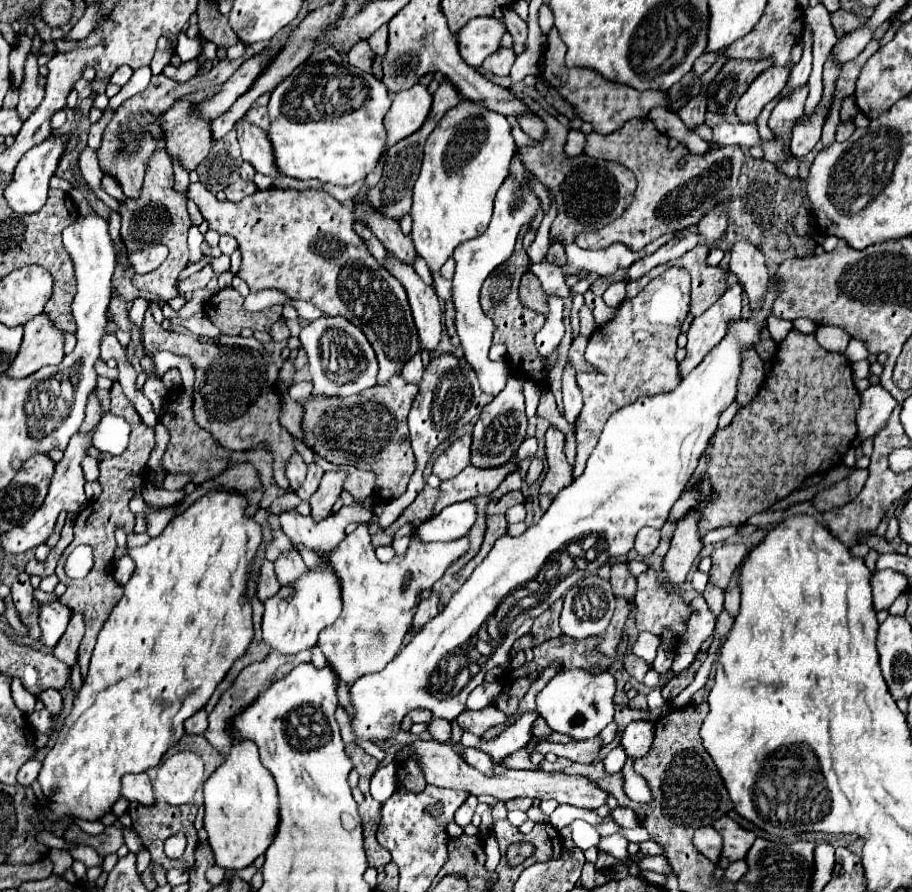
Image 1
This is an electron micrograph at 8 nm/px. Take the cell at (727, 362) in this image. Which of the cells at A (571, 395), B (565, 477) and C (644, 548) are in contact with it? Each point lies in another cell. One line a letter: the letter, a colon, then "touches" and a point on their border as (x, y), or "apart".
A: apart
B: touches (557, 494)
C: touches (642, 529)

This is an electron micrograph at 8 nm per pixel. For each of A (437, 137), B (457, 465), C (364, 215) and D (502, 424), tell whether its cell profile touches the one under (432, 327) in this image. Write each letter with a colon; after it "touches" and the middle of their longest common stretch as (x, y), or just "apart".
A: touches (435, 292)
B: apart
C: touches (399, 261)
D: apart

